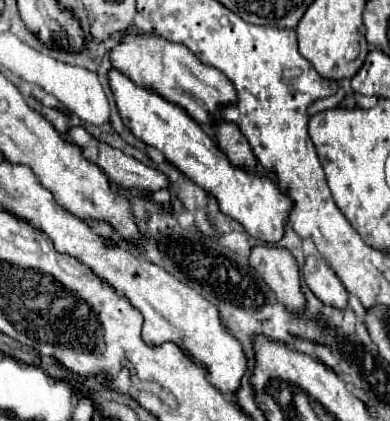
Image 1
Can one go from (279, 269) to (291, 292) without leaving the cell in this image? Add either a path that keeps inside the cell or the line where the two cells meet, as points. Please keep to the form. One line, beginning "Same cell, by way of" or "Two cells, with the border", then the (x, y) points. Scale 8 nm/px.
Same cell, by way of (290, 284)

